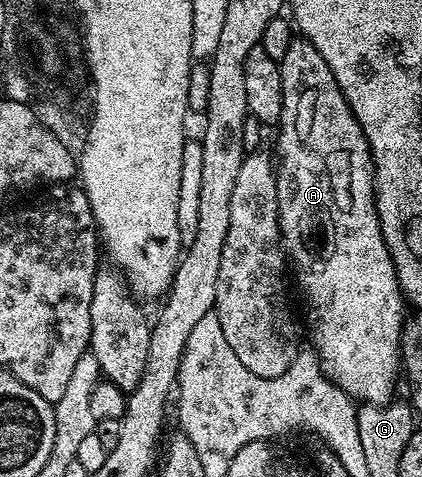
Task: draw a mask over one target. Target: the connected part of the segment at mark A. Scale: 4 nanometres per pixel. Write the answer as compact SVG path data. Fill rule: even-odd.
M293 38L286 54L278 61L280 66L280 77L282 78L282 114L276 136L276 201L278 202L278 222L280 223L280 239L282 247L290 261L290 268L296 271L296 280L300 283L300 292L304 295L304 300L308 303L308 320L312 323L312 344L316 358L320 362L320 369L335 382L340 389L353 401L365 404L390 404L396 392L396 375L399 377L402 372L402 361L400 358L400 335L404 329L406 319L406 301L404 291L400 289L398 274L394 270L394 262L390 258L390 250L382 238L380 229L380 219L376 213L376 189L374 187L374 169L372 167L372 151L366 142L366 134L362 134L362 126L358 118L350 110L330 66L314 50L314 46L309 40L303 38Z

